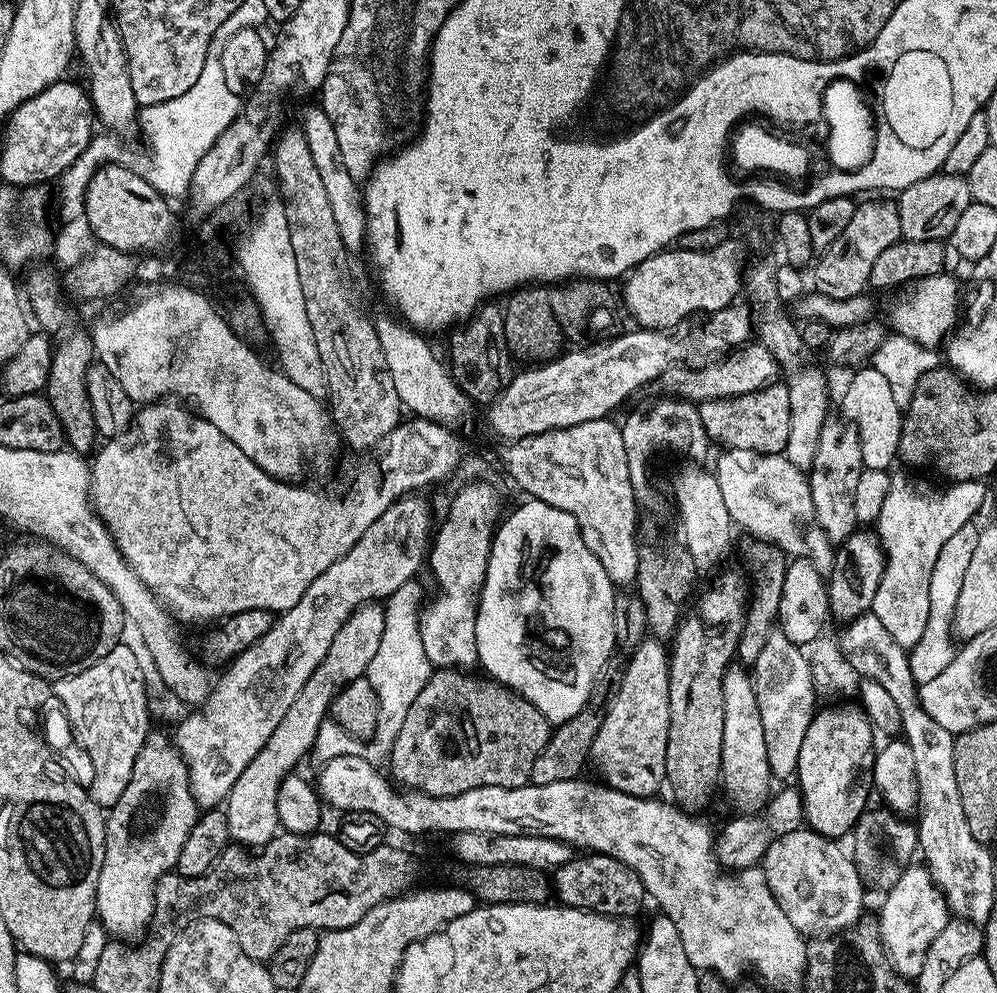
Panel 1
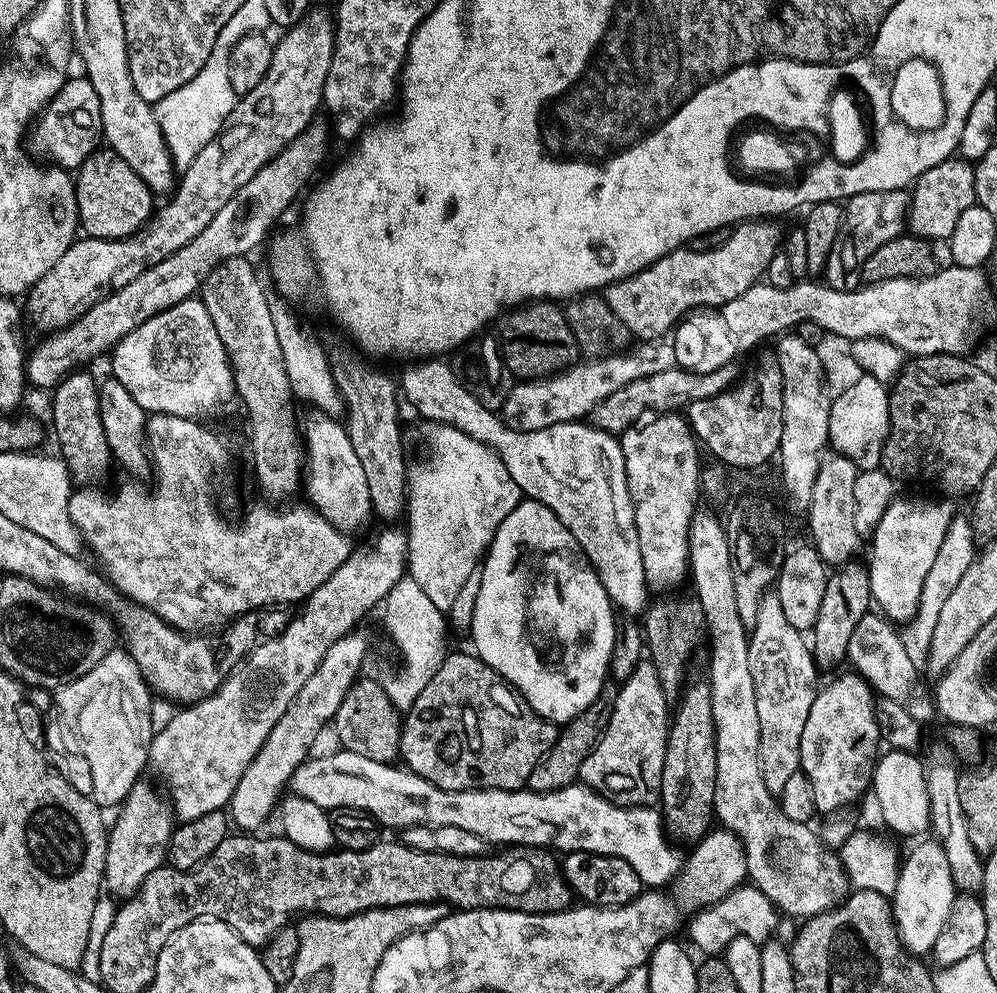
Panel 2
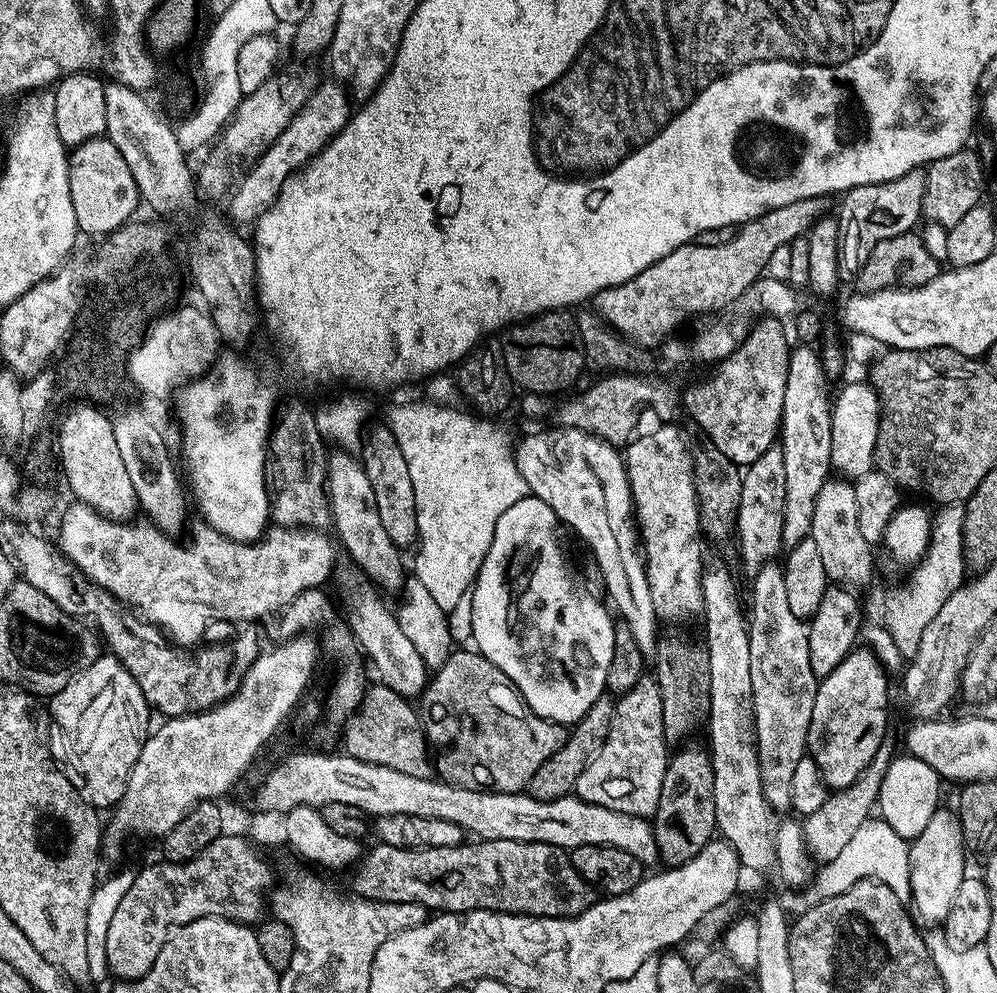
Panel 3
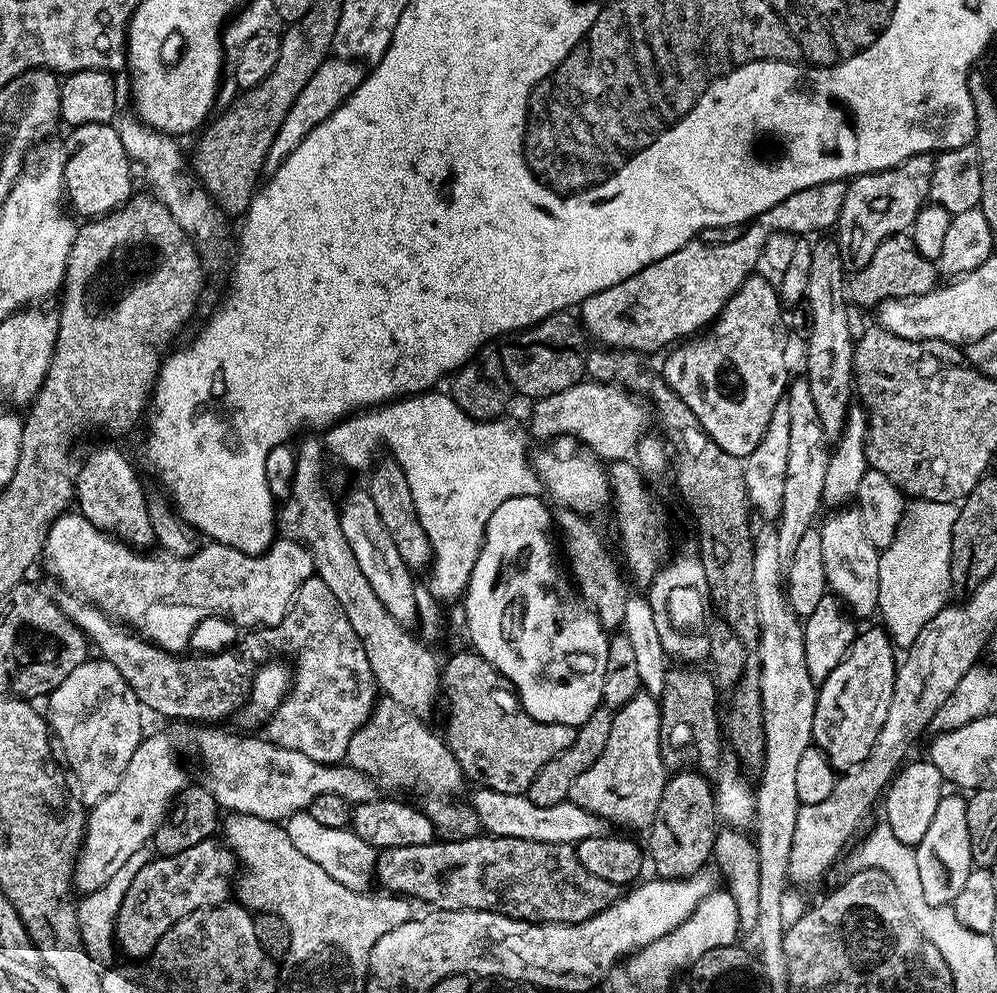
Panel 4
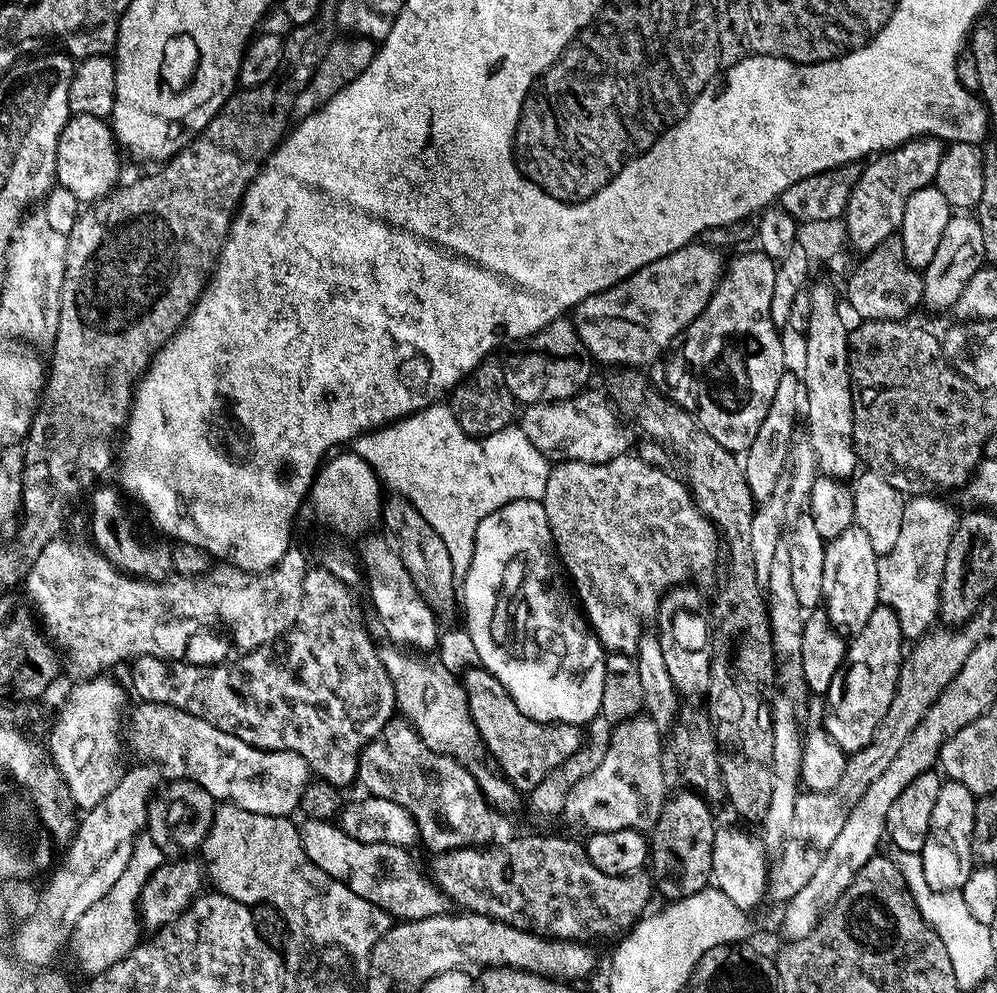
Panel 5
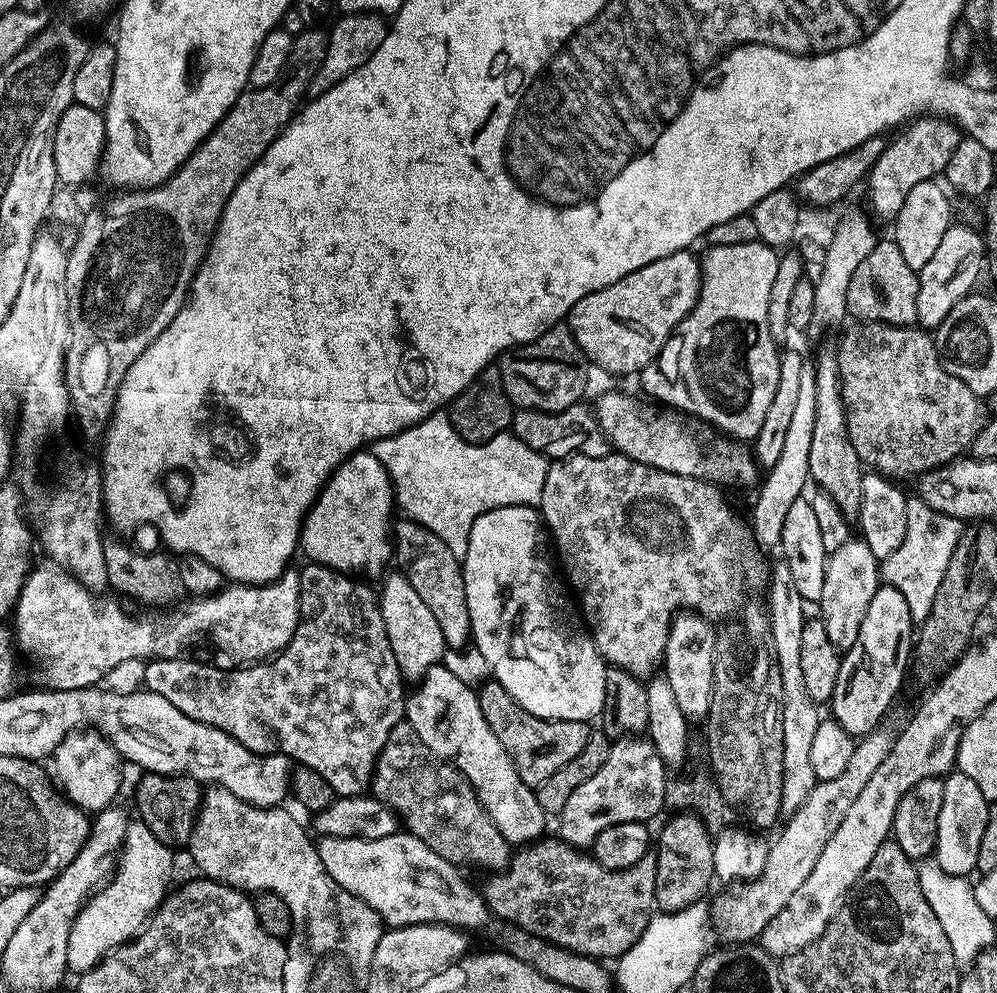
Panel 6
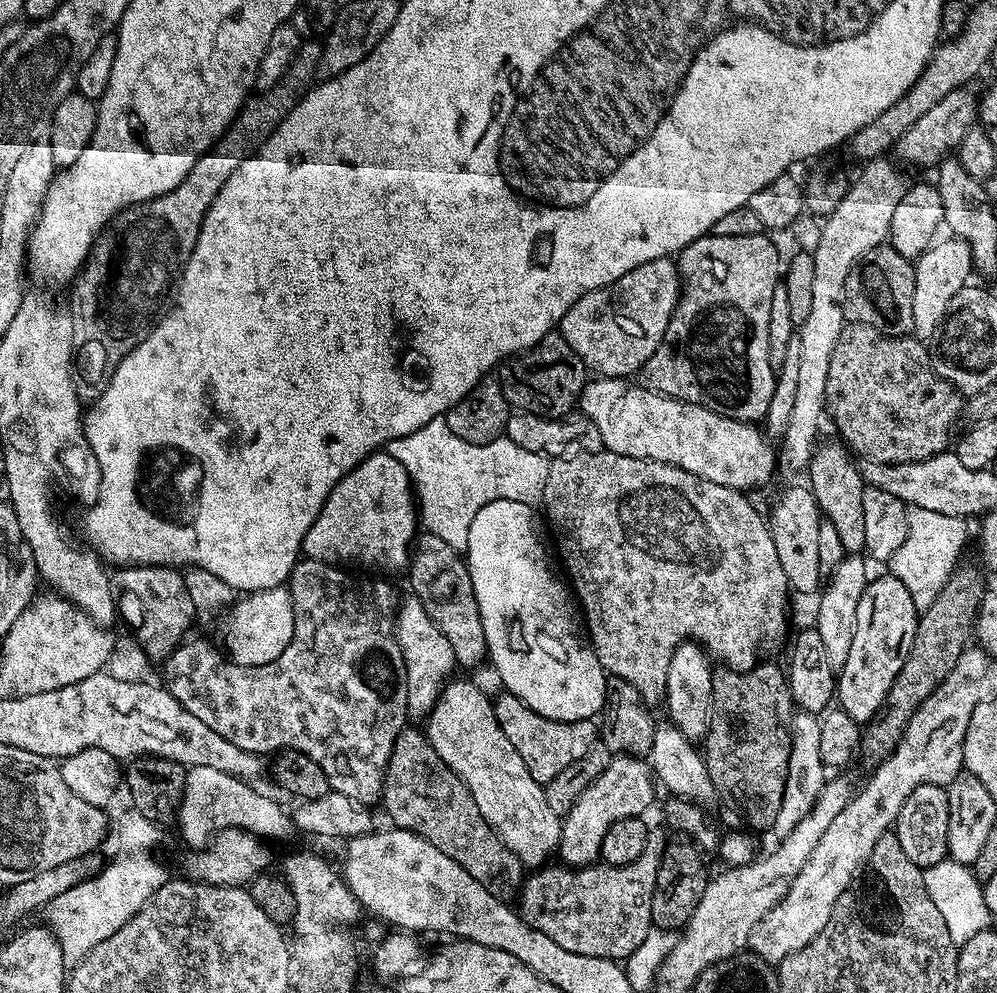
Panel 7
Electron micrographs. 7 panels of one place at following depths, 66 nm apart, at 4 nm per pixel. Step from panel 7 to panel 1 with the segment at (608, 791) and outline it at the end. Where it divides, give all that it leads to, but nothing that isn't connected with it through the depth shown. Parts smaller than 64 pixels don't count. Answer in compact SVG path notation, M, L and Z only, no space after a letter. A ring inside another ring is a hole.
M645 638L640 645L634 649L627 657L626 663L623 665L622 671L624 677L618 686L618 690L614 694L614 698L608 704L608 713L602 722L602 730L598 730L598 738L592 747L591 759L596 760L596 768L601 772L603 783L609 788L618 790L622 794L630 794L631 796L650 796L655 797L656 792L666 784L666 742L668 741L668 727L670 726L670 686L668 685L668 661L670 659L669 649L666 647L665 641L660 638Z

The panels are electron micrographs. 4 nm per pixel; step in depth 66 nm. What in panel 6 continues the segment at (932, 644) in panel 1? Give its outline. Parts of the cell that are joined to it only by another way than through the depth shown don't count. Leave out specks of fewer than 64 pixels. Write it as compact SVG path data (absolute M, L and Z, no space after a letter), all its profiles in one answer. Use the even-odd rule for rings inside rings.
M918 498L909 499L906 538L902 538L902 546L898 546L898 550L879 565L879 575L887 587L898 590L898 594L906 598L913 622L923 622L930 614L934 594L938 594L938 586L942 586L942 574L946 574L946 566L950 566L950 554L954 554L954 546L958 546L961 531L962 521L958 518L926 506L926 502Z

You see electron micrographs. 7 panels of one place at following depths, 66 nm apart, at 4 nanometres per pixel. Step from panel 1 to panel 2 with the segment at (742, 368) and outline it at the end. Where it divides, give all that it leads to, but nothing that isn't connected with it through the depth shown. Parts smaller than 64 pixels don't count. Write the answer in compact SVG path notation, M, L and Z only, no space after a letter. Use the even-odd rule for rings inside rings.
M731 363L725 368L714 370L713 373L691 373L690 370L665 366L654 374L646 378L638 378L627 384L622 390L610 394L610 398L603 400L590 413L591 423L604 431L619 434L627 428L639 425L649 414L687 409L688 405L702 398L717 396L718 393L724 392L737 383L736 367L735 363Z

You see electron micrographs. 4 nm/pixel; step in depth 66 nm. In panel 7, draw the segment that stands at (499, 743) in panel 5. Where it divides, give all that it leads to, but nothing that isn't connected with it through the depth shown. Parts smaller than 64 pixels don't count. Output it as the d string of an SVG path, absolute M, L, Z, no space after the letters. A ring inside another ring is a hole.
M507 690L495 697L494 709L498 726L502 726L502 734L510 738L514 750L518 750L522 762L526 762L530 778L542 785L558 778L558 774L562 774L570 762L578 762L578 758L582 758L582 754L586 754L586 750L590 750L598 740L598 724L595 719L551 720L526 706L526 702Z

